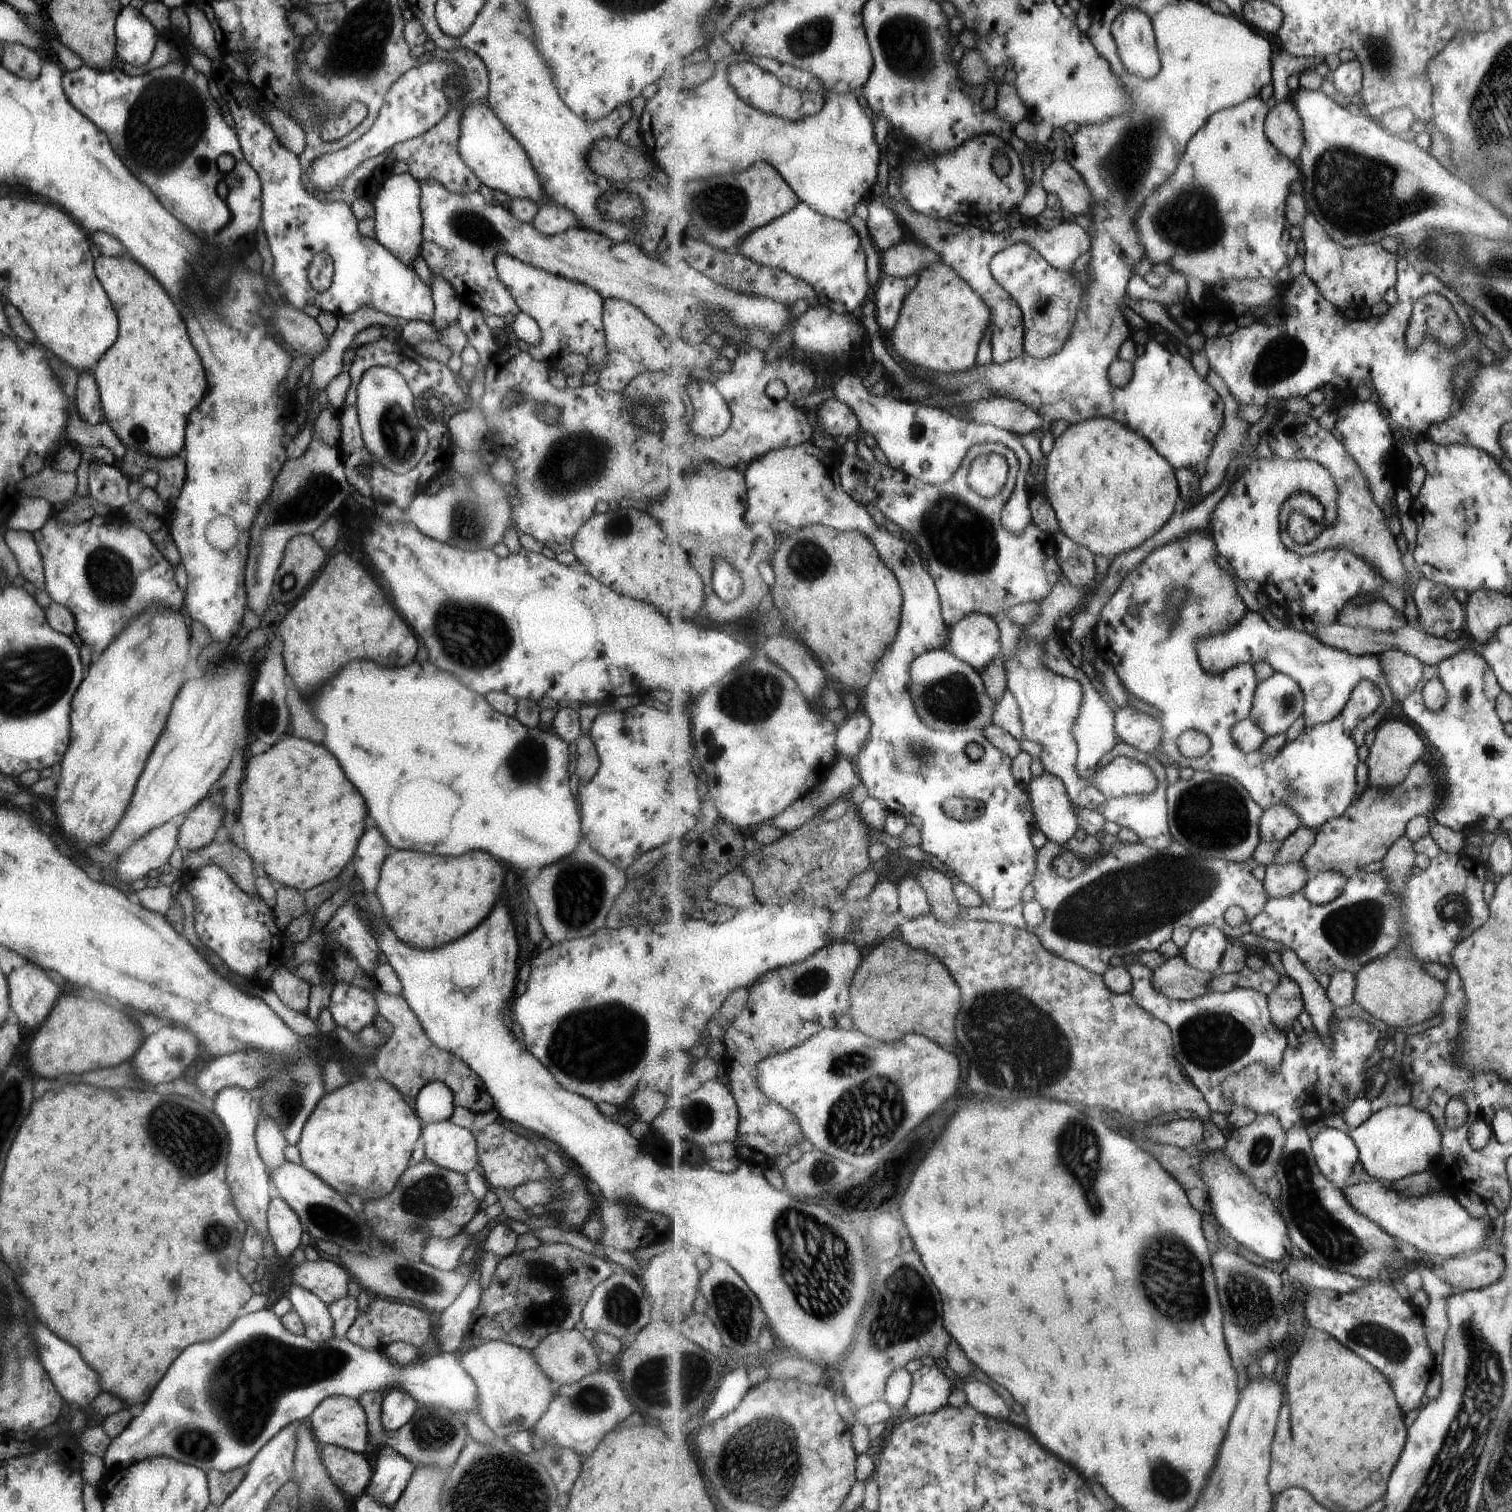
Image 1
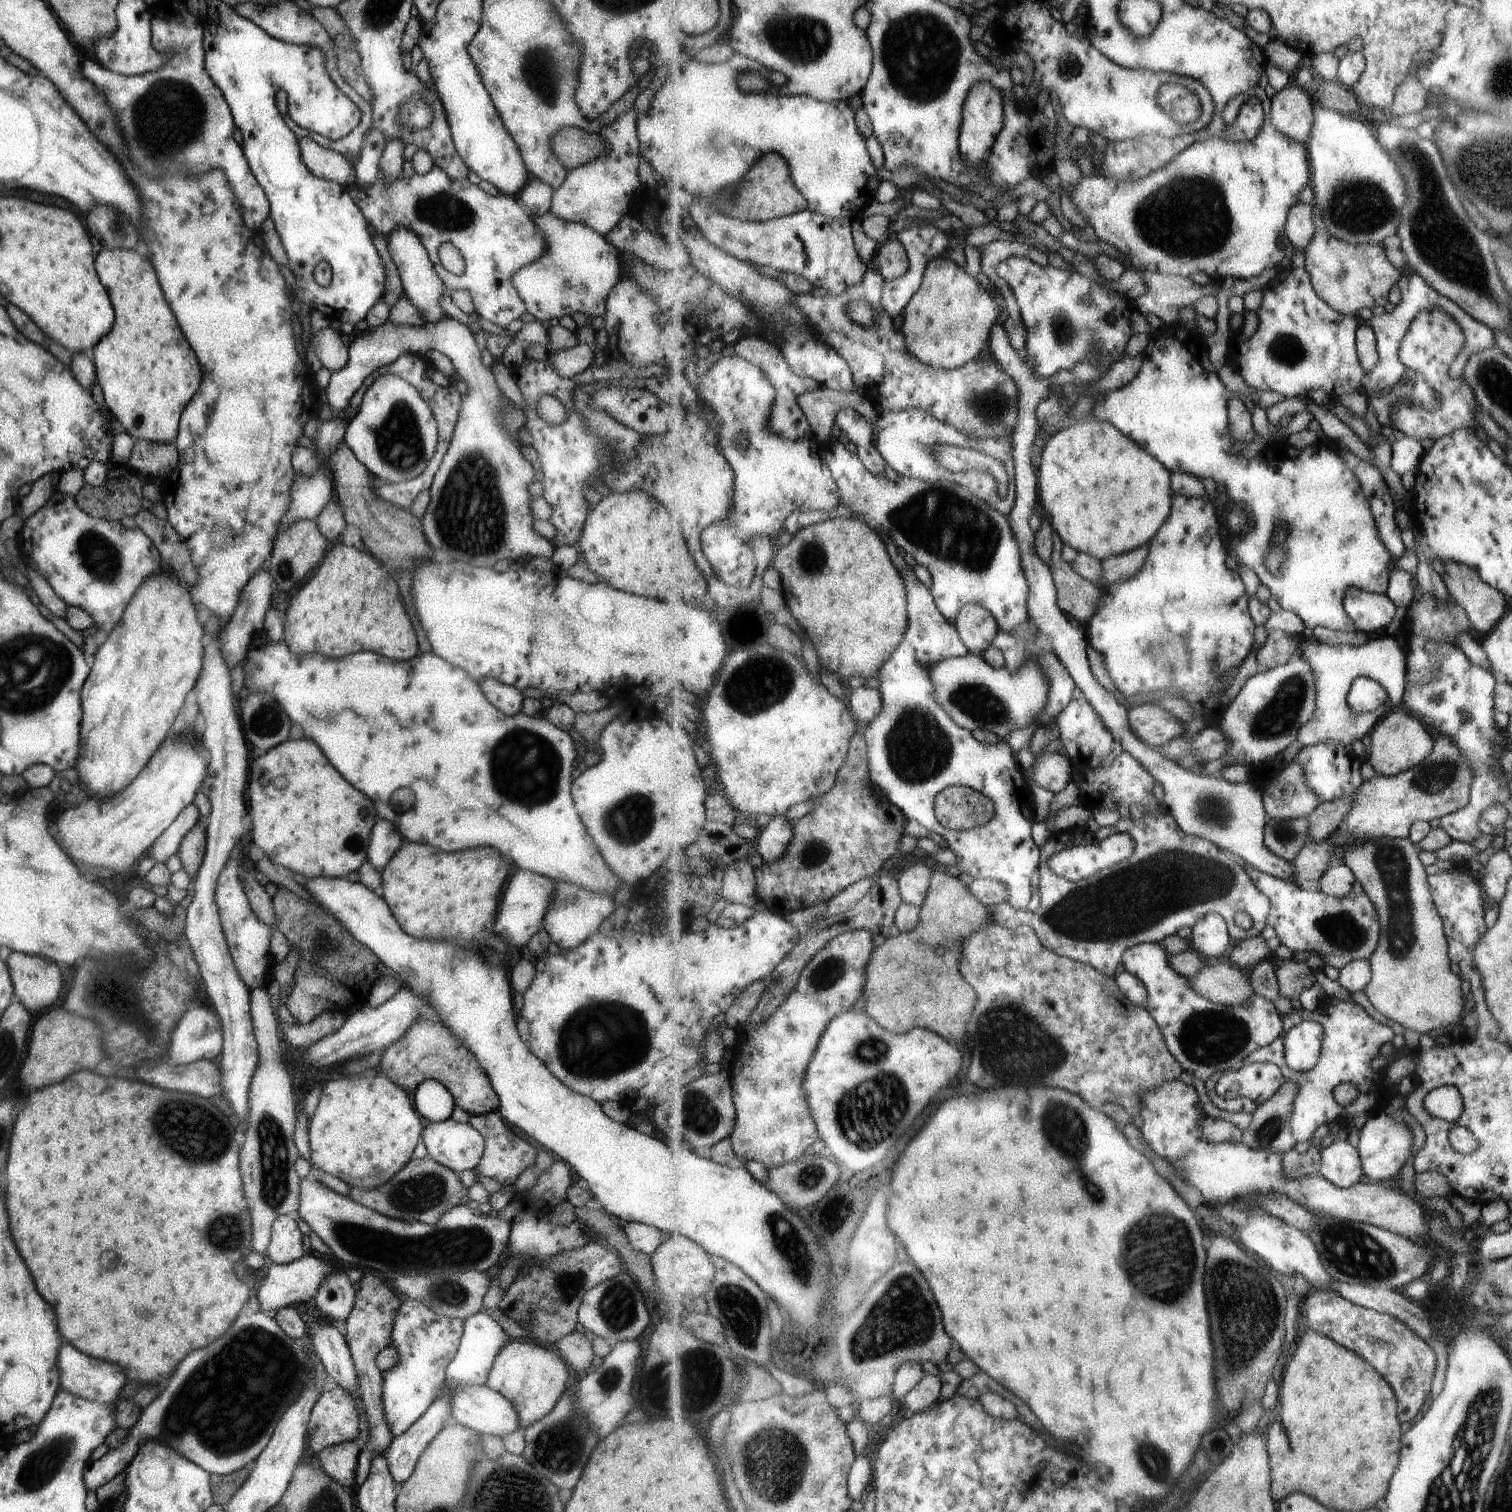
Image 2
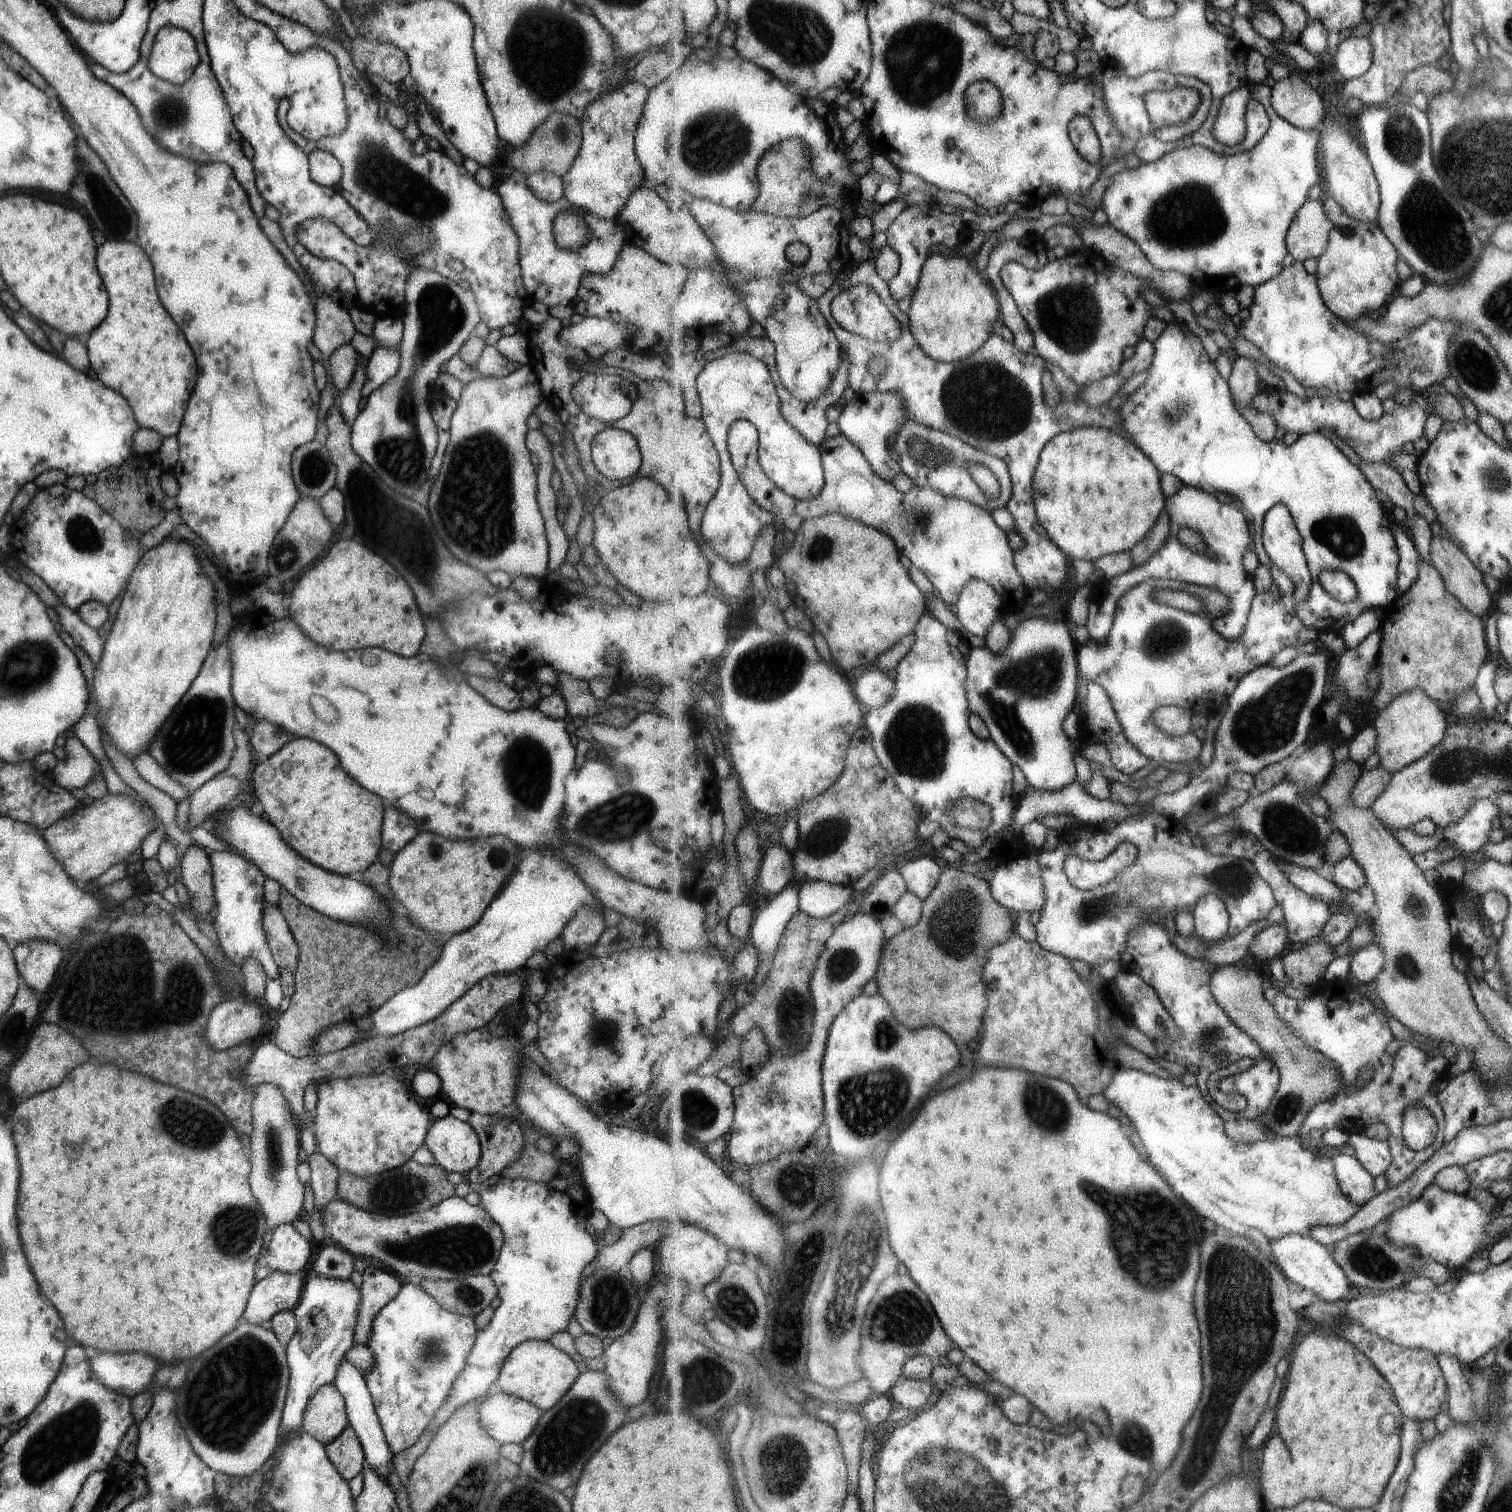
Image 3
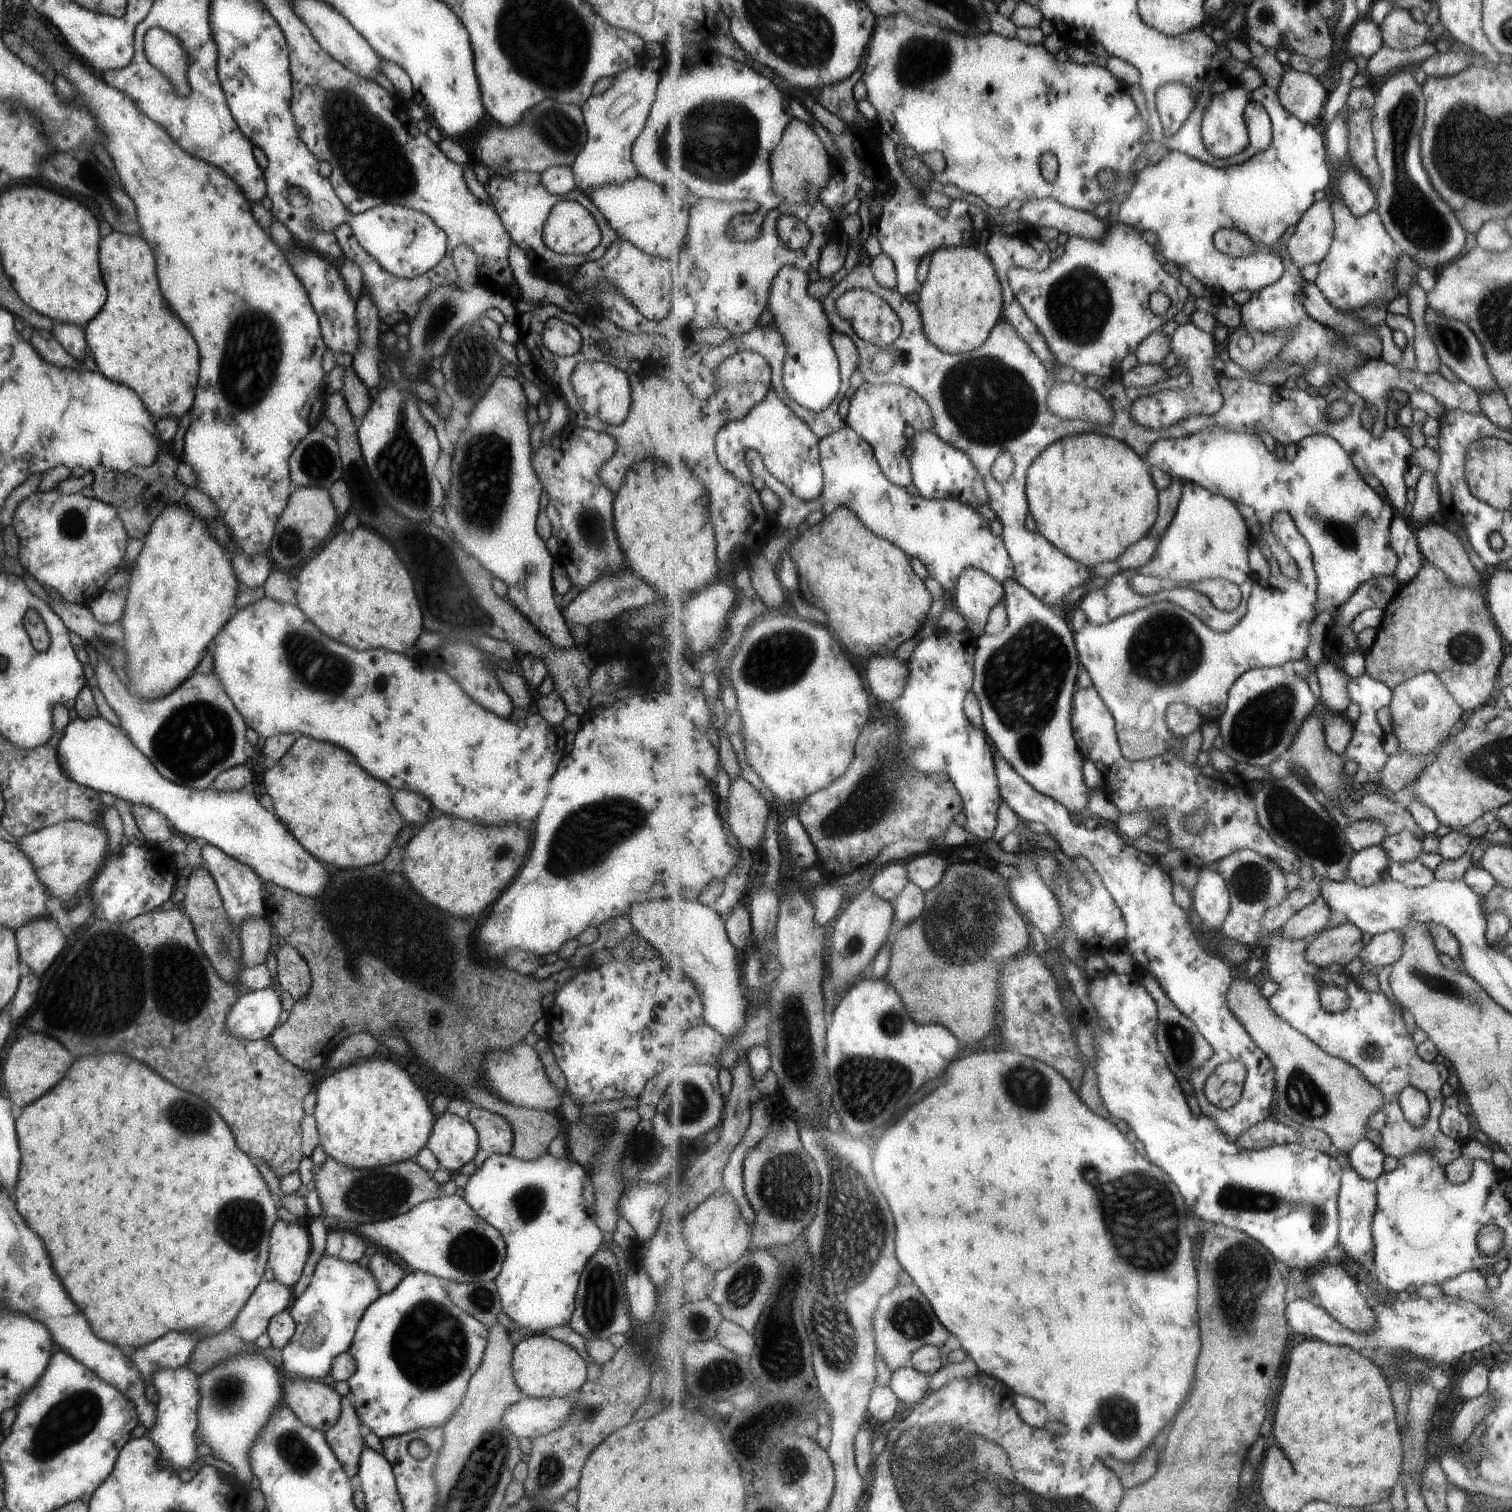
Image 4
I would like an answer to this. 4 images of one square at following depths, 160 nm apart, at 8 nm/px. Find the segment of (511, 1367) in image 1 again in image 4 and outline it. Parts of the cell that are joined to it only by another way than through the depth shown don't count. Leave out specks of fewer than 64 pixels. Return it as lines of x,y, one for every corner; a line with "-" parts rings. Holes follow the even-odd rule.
546,1335
522,1336
516,1340
511,1360
516,1385
527,1397
565,1397
568,1392
577,1392
585,1382
585,1360
571,1346

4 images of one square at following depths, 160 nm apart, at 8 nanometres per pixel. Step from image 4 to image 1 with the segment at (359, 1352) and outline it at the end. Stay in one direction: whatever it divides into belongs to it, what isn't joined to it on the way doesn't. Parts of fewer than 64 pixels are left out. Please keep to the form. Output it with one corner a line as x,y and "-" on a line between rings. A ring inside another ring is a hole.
401,1389
387,1390
380,1405
383,1428
397,1430
415,1414
417,1407
416,1400

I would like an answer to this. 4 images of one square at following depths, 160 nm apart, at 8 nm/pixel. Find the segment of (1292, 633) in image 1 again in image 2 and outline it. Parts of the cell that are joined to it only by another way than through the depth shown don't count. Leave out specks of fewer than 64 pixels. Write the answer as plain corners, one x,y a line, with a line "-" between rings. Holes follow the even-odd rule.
1396,636
1379,637
1374,641
1368,641
1364,645
1326,645
1311,640
1300,642
1303,658
1312,666
1314,675
1316,676
1316,685
1318,695
1316,696
1316,714
1309,720
1304,727
1301,727
1299,741
1303,746
1313,746
1319,743
1332,742
1350,745
1353,740
1361,740
1365,734
1369,735
1375,725
1391,711
1404,706
1404,692
1406,691
1406,676
1407,676
1407,661
1406,654
1401,648
-
1359,677
1367,677
1378,682
1385,687
1388,694
1387,702
1384,702
1380,707
1377,707
1373,712
1356,713
1350,702
1348,701
1349,693
1351,692
1353,683

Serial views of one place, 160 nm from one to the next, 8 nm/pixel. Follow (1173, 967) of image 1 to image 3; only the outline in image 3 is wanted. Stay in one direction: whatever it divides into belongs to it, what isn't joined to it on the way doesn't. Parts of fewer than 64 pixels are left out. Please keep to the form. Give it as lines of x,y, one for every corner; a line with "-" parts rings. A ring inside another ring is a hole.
1223,965
1218,967
1210,983
1213,994
1217,1002
1225,1012
1233,1019
1233,1022
1242,1028
1253,1040
1256,1040
1261,1050
1275,1061
1280,1070
1280,1085
1273,1102
1270,1102
1269,1108
1260,1120
1263,1124
1277,1137
1294,1137
1297,1138
1304,1120
1321,1103
1328,1103
1336,1098
1338,1093
1344,1088
1344,1078
1337,1065
1322,1055
1313,1045
1307,1044
1300,1036
1293,1032
1292,1028
1275,1012
1275,1007
1271,1006
1265,998
1266,986
1263,986
1261,974
1255,973
1255,970
1242,970
1235,965

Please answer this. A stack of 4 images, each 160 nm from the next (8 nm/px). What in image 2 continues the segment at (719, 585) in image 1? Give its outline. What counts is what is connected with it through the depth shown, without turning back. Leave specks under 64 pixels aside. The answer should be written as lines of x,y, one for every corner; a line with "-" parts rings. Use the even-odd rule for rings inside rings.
739,355
723,357
713,365
705,376
700,378
698,390
700,400
716,418
722,421
719,445
735,473
732,513
711,528
705,528
701,534
701,544
709,556
715,572
730,585
737,588
751,586
756,575
757,559
750,541
760,536
775,538
783,530
787,516
793,512
831,512
840,504
840,488
824,459
821,444
811,437
808,440
792,441
778,435
770,427
770,415
776,401
777,391
770,376
759,366
-
744,440
749,441
748,445

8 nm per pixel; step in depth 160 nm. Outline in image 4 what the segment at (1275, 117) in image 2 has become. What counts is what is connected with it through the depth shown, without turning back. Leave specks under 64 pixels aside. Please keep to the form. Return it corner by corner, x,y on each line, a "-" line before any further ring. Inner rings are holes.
1289,68
1278,92
1284,107
1302,121
1310,123
1322,116
1327,92
1313,74

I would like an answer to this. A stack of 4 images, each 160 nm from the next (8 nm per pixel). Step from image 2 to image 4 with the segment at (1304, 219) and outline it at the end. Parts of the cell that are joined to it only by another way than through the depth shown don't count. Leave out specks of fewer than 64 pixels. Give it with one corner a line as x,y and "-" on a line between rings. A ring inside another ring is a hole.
1325,199
1313,203
1313,206
1305,212
1304,218
1297,224
1285,246
1290,262
1293,262
1299,270
1303,270
1309,264
1319,264
1328,255
1335,231
1332,203

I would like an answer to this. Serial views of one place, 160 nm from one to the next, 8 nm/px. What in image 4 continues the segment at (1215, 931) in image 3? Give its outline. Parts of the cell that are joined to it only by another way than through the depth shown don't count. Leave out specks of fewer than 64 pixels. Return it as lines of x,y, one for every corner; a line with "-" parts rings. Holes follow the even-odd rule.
1213,866
1199,870
1197,884
1193,888
1194,908
1209,930
1223,929
1231,913
1230,887
1221,872

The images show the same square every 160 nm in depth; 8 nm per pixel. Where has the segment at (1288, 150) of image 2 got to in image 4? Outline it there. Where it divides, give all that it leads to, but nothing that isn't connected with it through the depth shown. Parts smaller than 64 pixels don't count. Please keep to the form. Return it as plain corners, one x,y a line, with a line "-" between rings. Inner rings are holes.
1233,82
1226,91
1214,95
1205,114
1231,116
1231,124
1241,124
1245,106
1255,100
1260,102
1272,118
1272,143
1262,153
1240,165
1220,169
1190,157
1181,151
1170,151
1159,163
1148,165
1137,174
1136,186
1119,209
1116,221
1135,228
1152,230
1157,234
1163,256
1180,269
1185,268
1207,290
1220,299
1239,290
1251,293
1275,284
1285,274
1284,260
1276,250
1281,236
1289,226
1297,226
1305,212
1315,203
1315,192
1327,190
1331,184
1331,170
1327,166
1328,147
1326,137
1321,136
1311,123
1306,123
1290,113
1281,102
1279,92
1269,85
1261,84
1254,91
1247,91
-
1237,228
1255,240
1258,250
1245,258
1233,258
1223,254
1214,243
1214,234
1221,229

